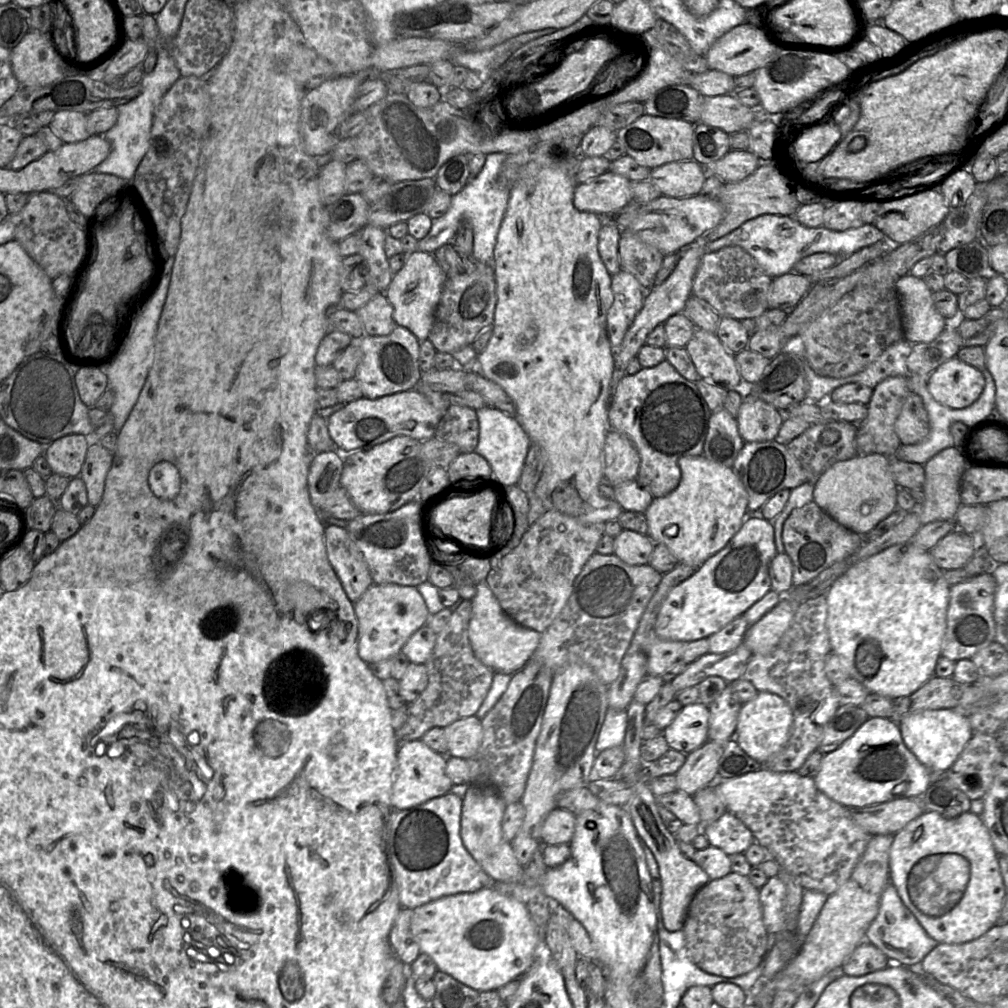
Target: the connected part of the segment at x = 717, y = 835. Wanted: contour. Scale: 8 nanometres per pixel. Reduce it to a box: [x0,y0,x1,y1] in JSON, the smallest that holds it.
[702,811,755,855]

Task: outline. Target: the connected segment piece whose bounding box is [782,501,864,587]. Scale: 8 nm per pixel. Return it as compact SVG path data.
M814 501L792 510L782 528L785 553L793 565L792 584L801 586L817 577L823 570L855 553L864 542L864 537L840 525Z

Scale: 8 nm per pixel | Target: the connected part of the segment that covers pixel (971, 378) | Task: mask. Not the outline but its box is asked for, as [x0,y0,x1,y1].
[927,356,985,409]

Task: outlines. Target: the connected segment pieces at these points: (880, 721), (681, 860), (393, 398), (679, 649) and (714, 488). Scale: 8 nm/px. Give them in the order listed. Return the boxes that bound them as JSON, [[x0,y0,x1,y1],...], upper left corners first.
[[814,718,932,808],[621,764,711,932],[327,389,442,452],[648,638,688,676],[644,455,748,568]]

